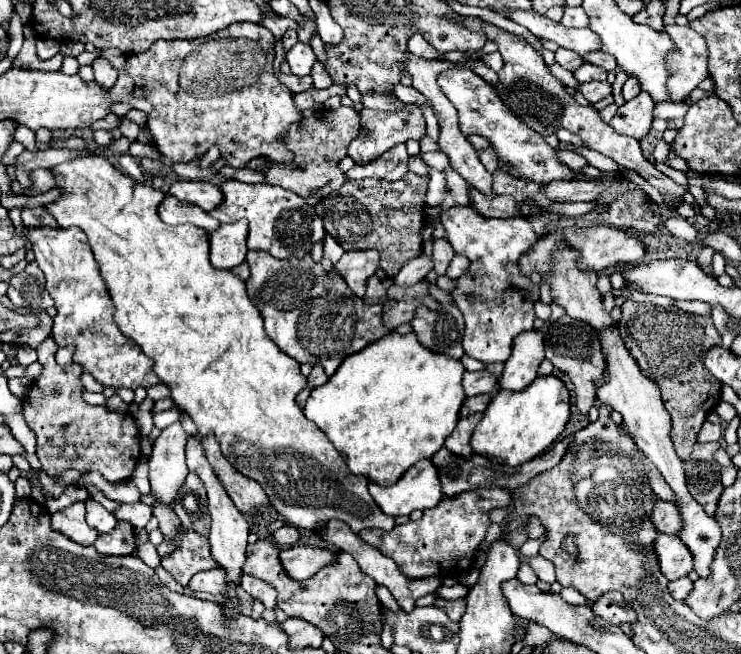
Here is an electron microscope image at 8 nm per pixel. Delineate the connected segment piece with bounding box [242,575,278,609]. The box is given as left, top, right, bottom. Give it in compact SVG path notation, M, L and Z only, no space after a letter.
M242 575L242 587L244 591L248 591L254 599L262 601L266 609L274 609L276 607L276 591L272 589L270 583L258 579L258 577L252 577L252 575Z

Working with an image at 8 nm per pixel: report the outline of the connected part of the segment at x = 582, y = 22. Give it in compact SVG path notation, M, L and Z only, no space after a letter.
M564 7L564 17L560 23L564 27L588 27L588 17L582 7Z

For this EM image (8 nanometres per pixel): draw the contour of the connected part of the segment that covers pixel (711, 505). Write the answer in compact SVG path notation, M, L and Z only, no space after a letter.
M696 443L690 459L684 461L688 491L702 507L706 507L706 515L710 517L714 517L720 493L724 489L720 483L722 467L714 459L714 451L718 447L720 443L706 443L706 445Z

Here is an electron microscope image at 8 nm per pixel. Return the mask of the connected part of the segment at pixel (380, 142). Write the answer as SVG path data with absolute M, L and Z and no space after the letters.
M408 105L406 111L400 113L384 113L384 111L372 111L372 109L362 109L362 127L368 131L368 135L358 135L350 143L350 157L354 159L356 165L366 165L374 159L378 159L384 151L398 143L406 143L408 139L420 139L426 131L426 121L422 117L422 111L416 105Z

